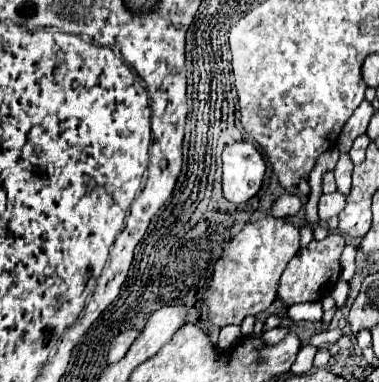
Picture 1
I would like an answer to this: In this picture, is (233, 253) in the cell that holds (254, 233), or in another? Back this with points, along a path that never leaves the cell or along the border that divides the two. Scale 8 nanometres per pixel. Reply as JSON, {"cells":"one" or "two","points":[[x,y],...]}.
{"cells":"one","points":[[244,245]]}

